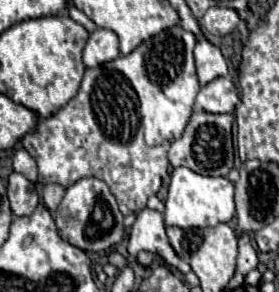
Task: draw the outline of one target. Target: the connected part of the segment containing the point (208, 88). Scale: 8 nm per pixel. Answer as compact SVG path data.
M219 77L217 81L203 85L197 93L197 107L207 113L233 113L237 101L237 89L227 77Z

